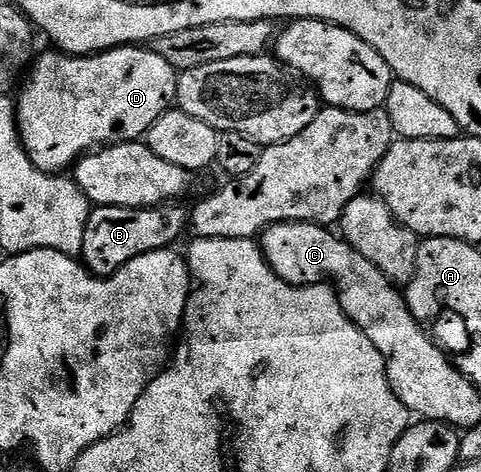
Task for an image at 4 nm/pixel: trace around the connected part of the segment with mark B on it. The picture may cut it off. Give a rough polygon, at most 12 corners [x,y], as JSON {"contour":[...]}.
{"contour":[[96,207],[82,263],[109,277],[189,228],[188,209]]}

